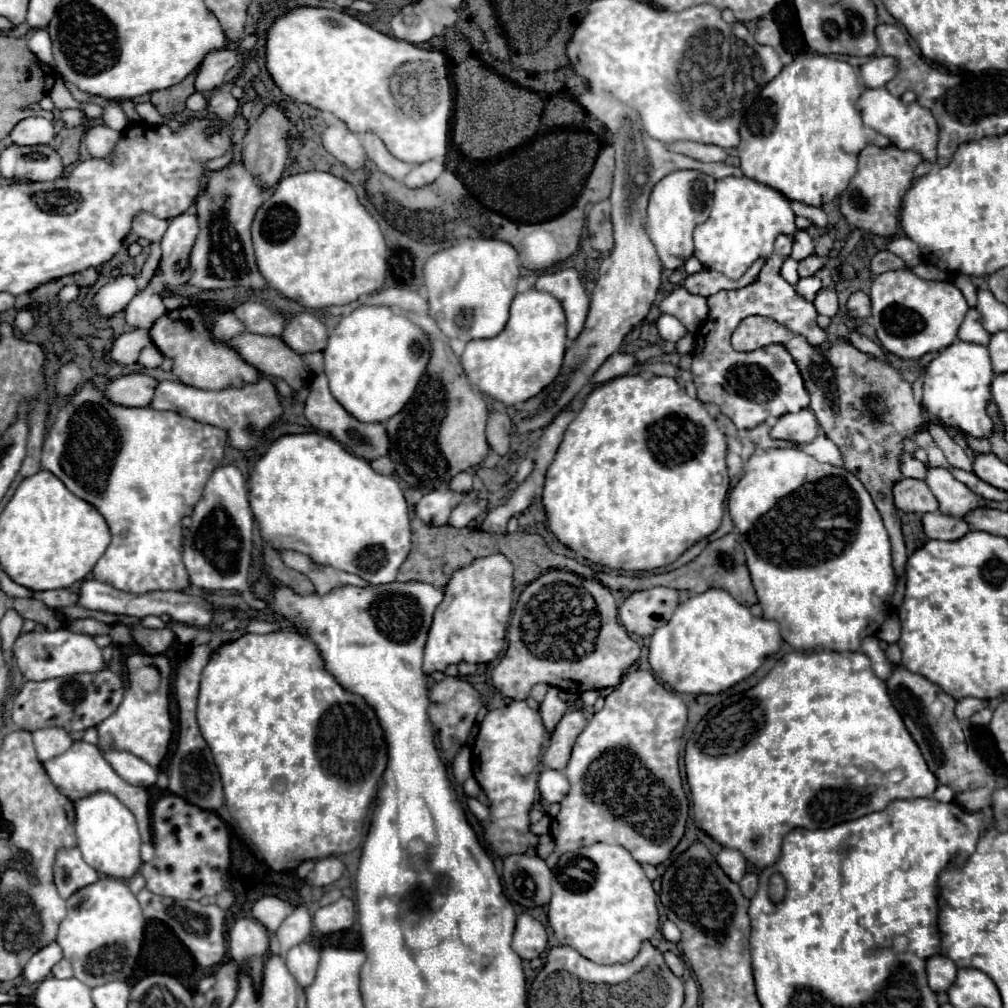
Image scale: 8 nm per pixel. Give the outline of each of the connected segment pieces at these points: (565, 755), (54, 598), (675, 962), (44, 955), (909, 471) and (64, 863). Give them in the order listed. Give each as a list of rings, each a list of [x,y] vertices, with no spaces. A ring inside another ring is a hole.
[[[580,711],[566,713],[550,737],[550,745],[542,757],[542,763],[550,769],[562,771],[568,765],[574,741],[578,739],[584,727],[586,727],[586,719]]]
[[[56,589],[56,591],[32,591],[34,599],[44,601],[50,607],[70,607],[76,603],[76,597],[68,589]]]
[[[666,951],[664,953],[664,959],[666,959],[668,967],[672,969],[672,973],[678,975],[678,977],[682,977],[682,973],[684,973],[684,961],[676,953],[672,953],[672,951]]]
[[[56,941],[50,943],[50,945],[46,945],[46,947],[40,949],[38,953],[34,953],[34,955],[30,957],[30,961],[26,963],[26,967],[24,967],[24,977],[26,977],[26,981],[30,981],[30,983],[42,981],[44,977],[50,975],[52,967],[54,967],[60,959],[62,959],[62,949],[60,949],[60,945],[58,945]]]
[[[908,453],[902,455],[902,475],[904,475],[904,477],[926,479],[926,473],[928,473],[926,463],[922,463],[922,461],[918,461],[918,459],[912,459]]]
[[[78,847],[58,849],[56,859],[54,859],[54,883],[62,899],[94,883],[96,879],[98,879],[98,873],[82,859]]]

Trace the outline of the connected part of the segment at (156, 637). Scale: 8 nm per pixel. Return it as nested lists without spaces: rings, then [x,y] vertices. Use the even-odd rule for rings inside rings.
[[[132,627],[136,643],[148,653],[148,655],[160,655],[164,653],[170,643],[174,641],[174,633],[170,629],[144,629],[144,627]]]

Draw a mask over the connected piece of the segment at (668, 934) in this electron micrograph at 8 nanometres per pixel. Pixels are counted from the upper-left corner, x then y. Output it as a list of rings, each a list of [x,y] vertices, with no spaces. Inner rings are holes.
[[[664,921],[662,923],[662,935],[664,935],[666,941],[672,941],[672,943],[680,941],[680,931],[678,931],[678,927],[672,921]]]

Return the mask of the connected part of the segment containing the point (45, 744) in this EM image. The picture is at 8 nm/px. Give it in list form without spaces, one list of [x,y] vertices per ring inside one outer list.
[[[62,727],[38,729],[32,735],[34,735],[34,747],[36,747],[36,753],[38,753],[38,759],[42,763],[48,761],[50,757],[62,755],[72,745],[72,737]]]

